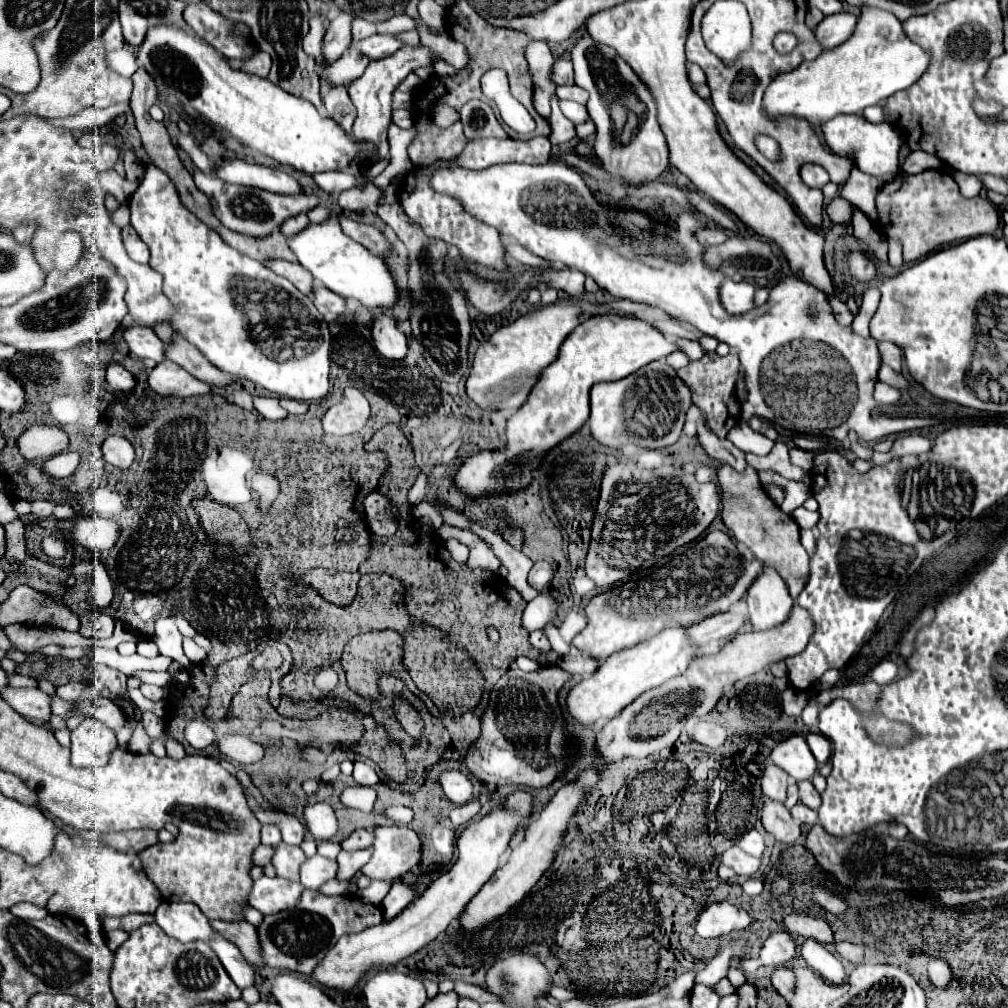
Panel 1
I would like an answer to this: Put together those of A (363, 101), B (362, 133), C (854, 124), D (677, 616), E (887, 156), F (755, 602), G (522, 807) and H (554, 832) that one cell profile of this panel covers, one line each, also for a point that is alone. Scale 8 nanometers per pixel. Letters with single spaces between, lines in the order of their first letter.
A B
C E
D
F
G
H

